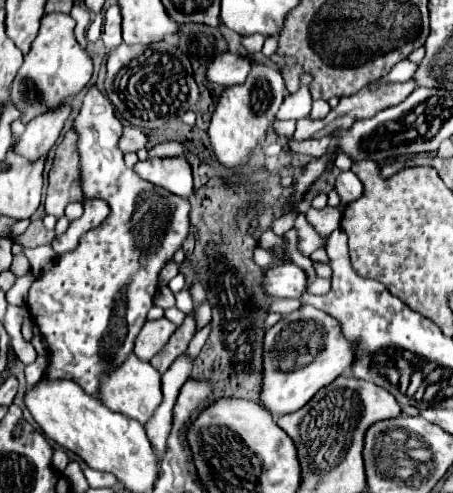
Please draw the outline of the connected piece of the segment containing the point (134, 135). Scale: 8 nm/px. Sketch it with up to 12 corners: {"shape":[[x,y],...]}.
{"shape":[[125,126],[119,138],[123,154],[139,152],[149,146],[143,130]]}

